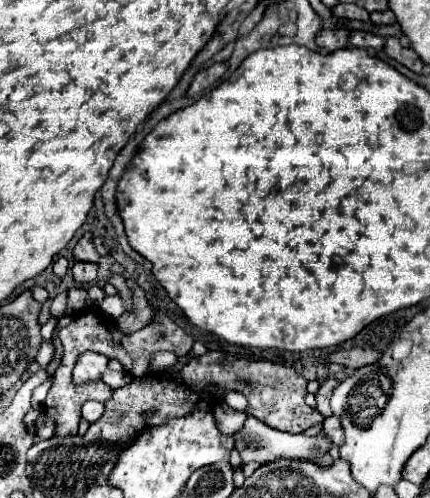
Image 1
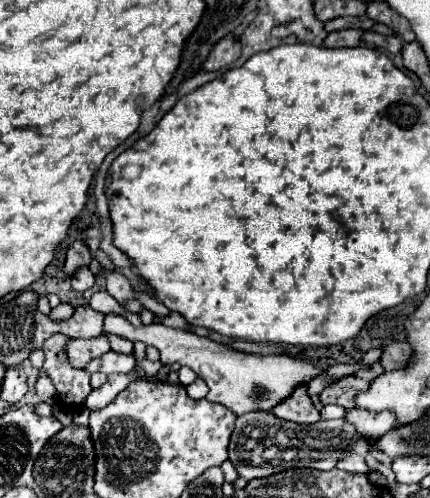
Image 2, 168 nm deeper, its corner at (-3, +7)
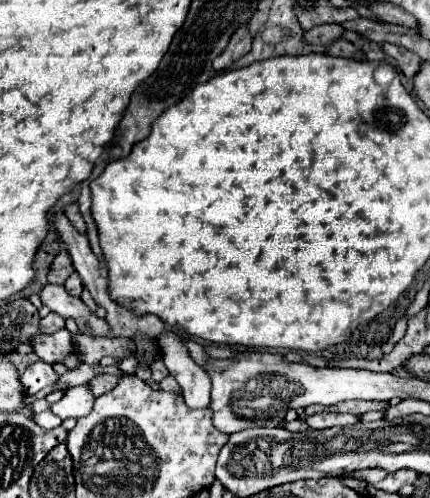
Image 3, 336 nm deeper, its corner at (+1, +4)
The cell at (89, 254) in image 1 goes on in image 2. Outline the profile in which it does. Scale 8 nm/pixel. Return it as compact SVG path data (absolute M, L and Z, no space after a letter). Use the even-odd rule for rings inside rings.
M72 242L66 254L66 262L64 262L64 272L68 276L72 276L78 268L88 266L90 264L90 252L88 246L84 242Z

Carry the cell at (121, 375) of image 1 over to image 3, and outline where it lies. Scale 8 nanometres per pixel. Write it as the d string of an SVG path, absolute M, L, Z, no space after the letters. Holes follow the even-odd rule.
M84 383L84 385L78 385L78 387L72 387L64 393L64 397L50 405L50 409L60 417L60 419L68 419L68 417L84 417L92 411L92 405L94 405L94 395L90 391L90 385Z

